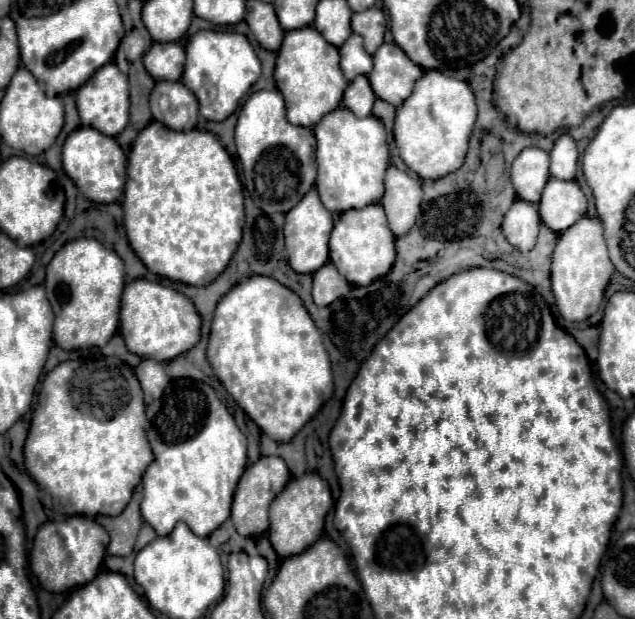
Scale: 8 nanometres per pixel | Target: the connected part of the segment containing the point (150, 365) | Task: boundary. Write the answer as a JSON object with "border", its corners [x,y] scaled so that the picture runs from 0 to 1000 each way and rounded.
{"border":[[[224,582],[214,591],[214,607],[217,607],[220,624],[227,630],[227,649],[230,653],[236,653],[249,640],[255,640],[258,627],[268,617],[268,611],[265,611],[265,604],[258,598],[258,588],[246,585],[246,582]]]}

